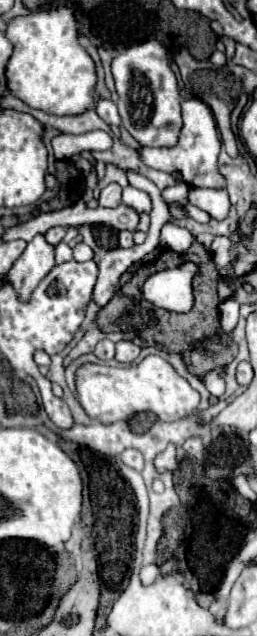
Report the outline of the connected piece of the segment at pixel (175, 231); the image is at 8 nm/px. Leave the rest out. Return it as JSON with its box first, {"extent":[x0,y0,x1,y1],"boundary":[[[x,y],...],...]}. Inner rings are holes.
{"extent":[160,222,192,252],"boundary":[[[166,222],[162,226],[162,232],[160,232],[160,246],[166,248],[166,250],[174,250],[174,252],[186,252],[192,244],[192,234],[190,230],[178,226],[178,224],[172,224],[172,222]]]}

